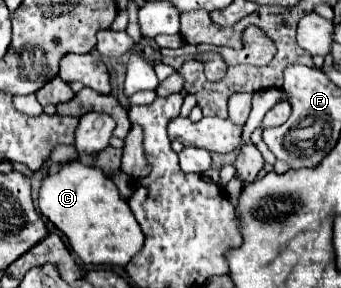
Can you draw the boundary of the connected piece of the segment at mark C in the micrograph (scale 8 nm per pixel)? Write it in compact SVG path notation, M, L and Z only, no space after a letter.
M79 161L65 163L57 173L47 175L43 179L41 191L39 191L39 209L41 213L67 237L71 251L85 263L85 265L111 265L111 267L123 267L127 265L143 247L143 231L139 229L135 215L131 213L131 207L127 201L119 195L115 183L101 173L101 169L93 165L85 165Z

